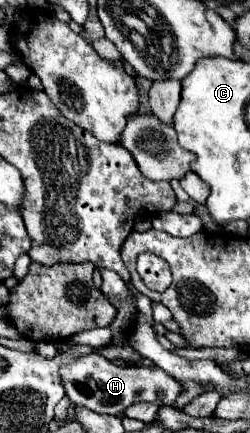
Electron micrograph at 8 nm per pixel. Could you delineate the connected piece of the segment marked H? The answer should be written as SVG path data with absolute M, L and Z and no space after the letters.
M101 354L81 356L75 364L61 368L61 380L65 392L73 404L87 406L93 412L101 414L121 414L129 404L151 402L151 404L175 404L175 400L185 392L183 384L161 370L159 366L115 366Z

